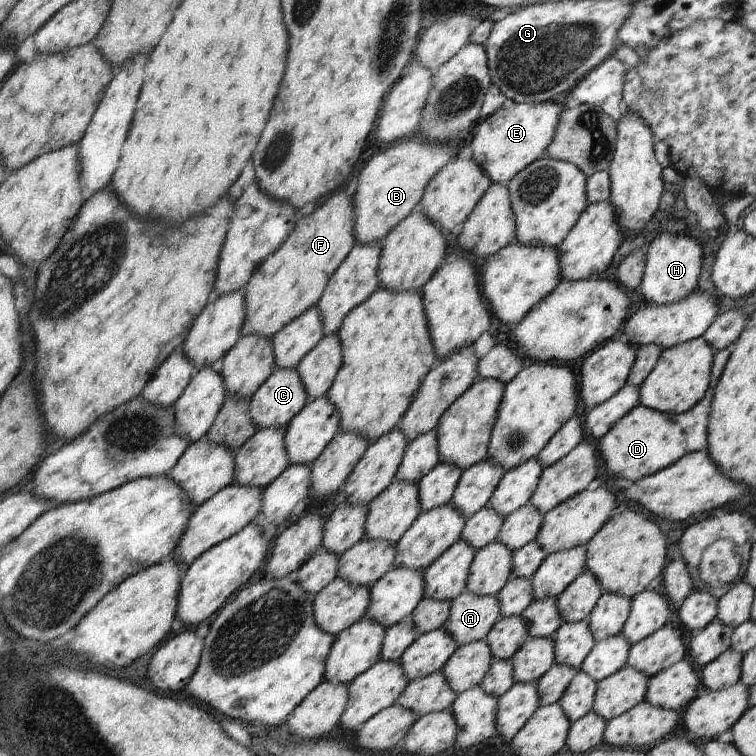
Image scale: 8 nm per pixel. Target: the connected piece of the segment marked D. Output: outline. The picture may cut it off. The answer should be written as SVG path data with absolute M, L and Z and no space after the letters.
M732 347L715 352L711 369L712 380L707 394L691 410L674 415L639 405L623 415L600 440L600 446L598 446L598 453L604 459L608 473L634 483L671 466L686 454L707 447L707 427L714 389L717 386L716 381L720 379L731 352Z

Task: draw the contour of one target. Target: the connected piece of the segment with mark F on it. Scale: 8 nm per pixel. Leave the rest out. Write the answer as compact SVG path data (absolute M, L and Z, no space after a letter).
M351 189L348 194L340 190L318 206L312 214L290 232L288 240L268 256L245 285L246 318L241 336L256 334L272 338L300 314L309 311L319 300L340 264L355 246L353 236L354 210Z

